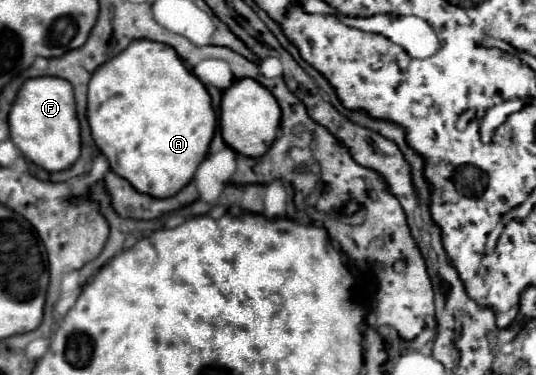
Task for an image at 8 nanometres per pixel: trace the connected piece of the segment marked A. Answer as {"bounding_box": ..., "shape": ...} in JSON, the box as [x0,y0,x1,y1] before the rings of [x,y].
{"bounding_box":[87,39,217,197],"shape":[[[149,39],[131,41],[127,49],[93,73],[89,81],[87,119],[93,141],[109,159],[111,169],[125,177],[135,189],[153,197],[173,197],[193,179],[199,163],[207,157],[217,125],[207,87],[187,69],[173,47]]]}

